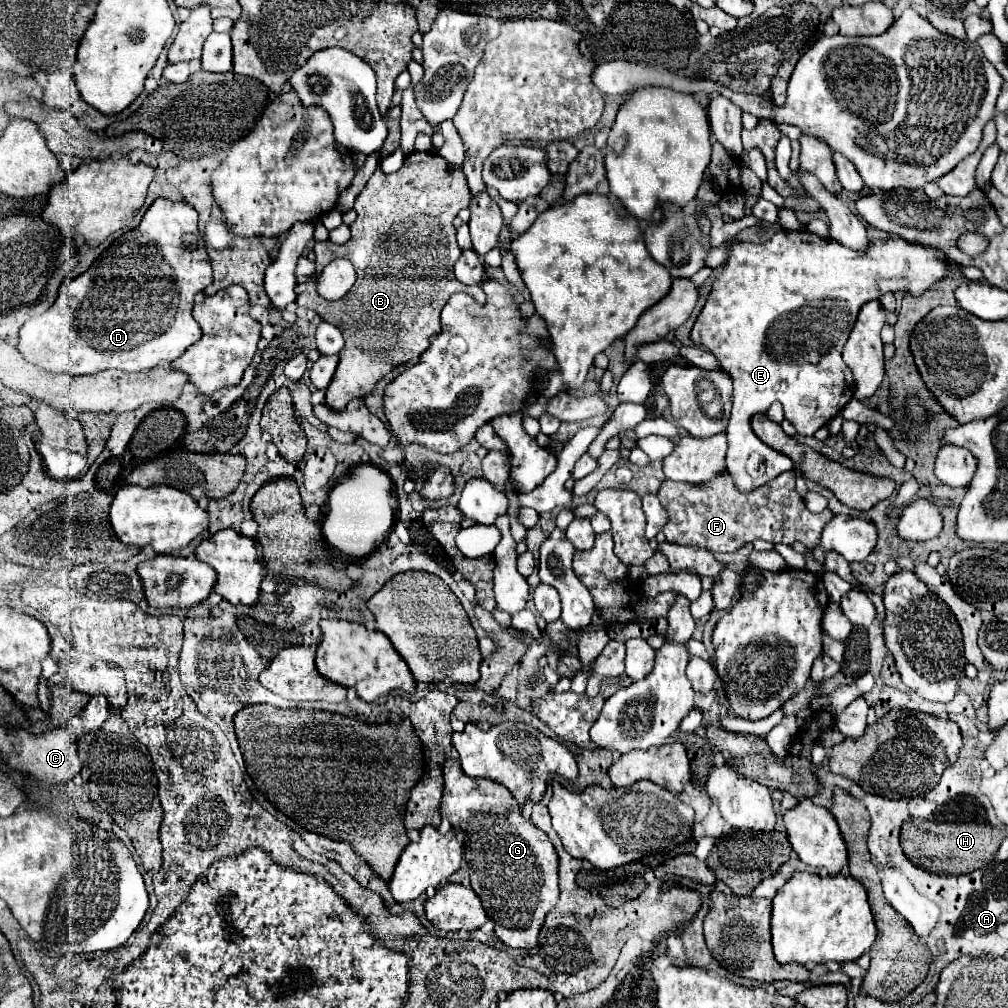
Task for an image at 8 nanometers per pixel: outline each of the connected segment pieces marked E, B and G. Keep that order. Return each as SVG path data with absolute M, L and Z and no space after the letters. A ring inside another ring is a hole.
M782 231L762 245L734 241L726 245L726 251L726 263L712 283L706 303L690 331L690 339L694 345L712 351L734 381L734 405L726 429L726 463L738 491L748 493L768 483L768 461L762 459L762 453L756 453L756 437L752 437L750 419L756 413L766 413L774 401L780 401L782 407L794 407L796 417L806 417L806 421L812 423L812 433L836 417L854 395L852 371L842 359L842 347L862 303L878 299L878 295L886 291L926 291L930 283L946 275L948 259L940 257L940 253L930 247L916 247L902 237L872 241L870 251L858 255L858 251L850 251L834 243L834 239L818 239L808 231ZM804 359L822 359L822 363L808 363Z
M410 153L404 159L402 169L396 173L386 175L380 165L368 179L364 191L356 199L356 213L358 219L352 223L352 237L344 245L334 245L330 241L322 241L314 245L316 253L316 267L318 271L330 263L332 259L344 257L352 261L358 279L354 287L348 291L346 299L330 303L322 299L314 291L314 283L306 283L306 291L298 295L296 303L300 307L308 307L316 311L324 321L338 327L346 339L344 349L340 351L340 363L326 389L326 405L334 411L346 409L352 399L364 399L372 393L374 385L386 377L394 367L418 359L428 347L430 337L440 333L440 311L454 293L468 293L474 297L478 305L486 303L486 295L482 287L462 287L458 279L454 279L454 263L460 257L460 247L456 243L456 229L452 227L452 219L458 215L460 209L468 207L472 195L466 183L464 173L448 163L444 157L436 153Z
M448 759L444 763L444 795L440 803L440 813L446 817L454 831L460 831L460 841L464 847L464 859L470 867L470 881L476 895L482 899L486 915L494 921L494 933L498 939L512 949L532 949L538 945L538 931L544 923L546 913L558 901L558 855L544 831L526 823L518 803L506 787L490 779L468 777L460 769L458 759Z

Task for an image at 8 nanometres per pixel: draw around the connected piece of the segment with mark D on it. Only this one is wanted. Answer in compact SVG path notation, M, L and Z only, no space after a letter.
M156 199L142 223L114 239L86 273L62 285L54 305L42 315L26 321L20 329L18 351L26 361L52 371L86 375L106 369L146 371L162 361L178 359L192 343L202 337L192 317L194 295L212 283L212 265L198 231L198 213L186 201Z

